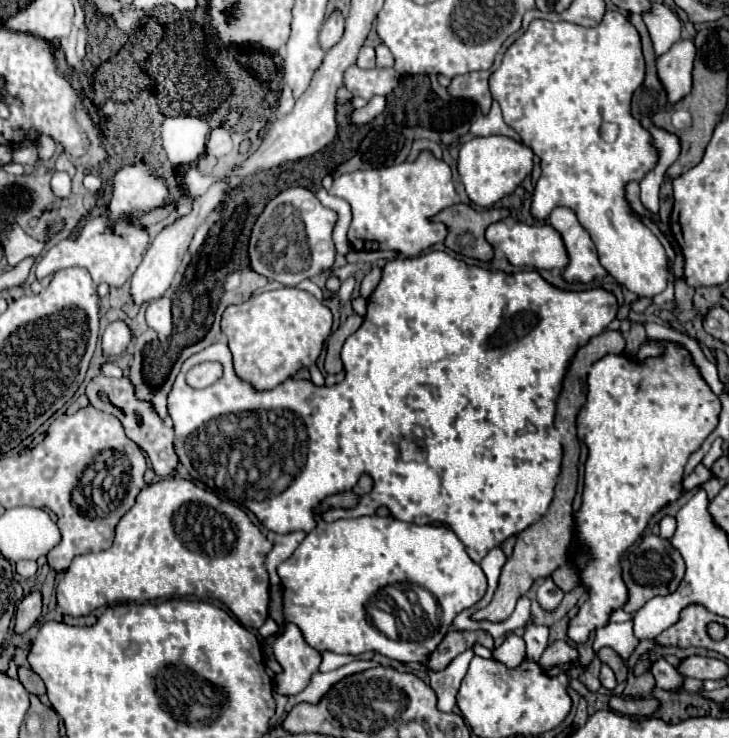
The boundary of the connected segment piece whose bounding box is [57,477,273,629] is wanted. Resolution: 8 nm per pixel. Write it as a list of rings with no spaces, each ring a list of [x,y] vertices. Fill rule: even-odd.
[[[161,479],[141,489],[135,505],[121,517],[115,541],[107,551],[77,555],[73,559],[57,585],[57,603],[63,607],[65,615],[77,617],[115,601],[153,601],[161,597],[193,595],[221,601],[243,627],[257,629],[267,619],[269,575],[265,571],[265,559],[271,549],[273,543],[241,507],[219,499],[215,493],[205,491],[187,479]]]

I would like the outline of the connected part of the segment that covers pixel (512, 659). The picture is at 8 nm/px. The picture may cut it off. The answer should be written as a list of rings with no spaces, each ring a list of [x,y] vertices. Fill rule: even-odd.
[[[509,633],[505,641],[493,649],[493,657],[507,667],[517,667],[525,659],[525,641],[519,635]]]

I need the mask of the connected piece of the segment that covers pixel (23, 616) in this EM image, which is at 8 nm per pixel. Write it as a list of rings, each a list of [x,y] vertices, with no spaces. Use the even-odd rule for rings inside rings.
[[[35,587],[29,595],[23,597],[23,601],[17,607],[17,613],[15,613],[15,631],[17,633],[25,633],[39,619],[41,609],[43,609],[41,589]]]

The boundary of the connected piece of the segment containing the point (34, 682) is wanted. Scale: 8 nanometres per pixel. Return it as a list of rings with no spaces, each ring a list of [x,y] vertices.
[[[19,667],[17,673],[19,673],[19,681],[23,683],[23,687],[25,687],[29,693],[33,693],[33,695],[43,695],[43,693],[45,693],[45,685],[43,685],[41,677],[39,677],[33,669]]]

